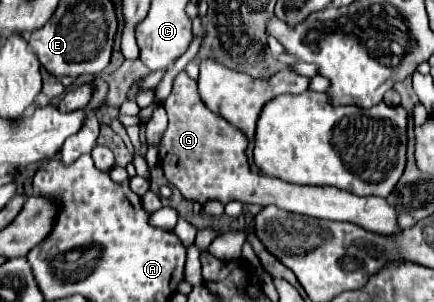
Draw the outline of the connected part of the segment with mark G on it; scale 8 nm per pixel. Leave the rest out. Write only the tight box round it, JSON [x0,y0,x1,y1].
[159,71,397,235]

